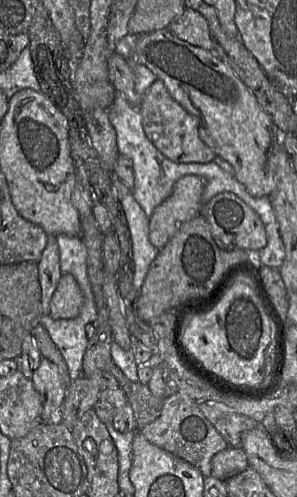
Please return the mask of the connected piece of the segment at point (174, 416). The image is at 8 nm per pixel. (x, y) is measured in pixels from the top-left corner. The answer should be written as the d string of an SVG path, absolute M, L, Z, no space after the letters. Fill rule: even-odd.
M177 390L163 398L159 417L139 431L150 443L190 463L204 477L212 474L212 458L229 445L198 407L198 402Z

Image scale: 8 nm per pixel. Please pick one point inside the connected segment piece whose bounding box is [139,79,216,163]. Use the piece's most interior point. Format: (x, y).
(173, 131)

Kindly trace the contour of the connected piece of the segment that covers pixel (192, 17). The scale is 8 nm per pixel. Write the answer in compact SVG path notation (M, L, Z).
M185 8L169 25L171 31L191 45L213 51L208 21L198 11Z

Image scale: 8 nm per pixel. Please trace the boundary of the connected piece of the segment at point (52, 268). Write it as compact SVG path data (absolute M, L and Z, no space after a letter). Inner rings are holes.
M48 235L47 244L37 266L41 286L42 315L50 315L51 298L62 276L57 236Z

